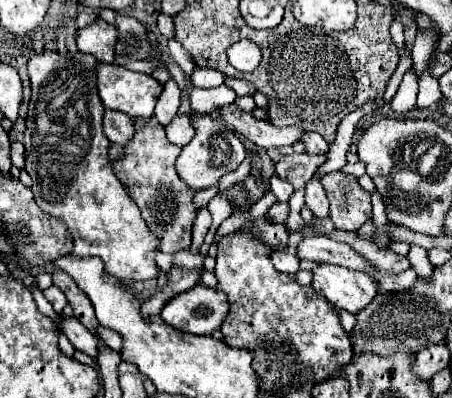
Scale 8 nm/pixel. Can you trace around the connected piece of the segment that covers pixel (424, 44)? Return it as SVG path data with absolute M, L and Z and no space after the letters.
M430 30L426 34L418 34L416 42L414 42L414 50L412 50L412 70L416 74L416 78L420 78L428 66L428 60L434 52L434 40L436 36L430 34Z

